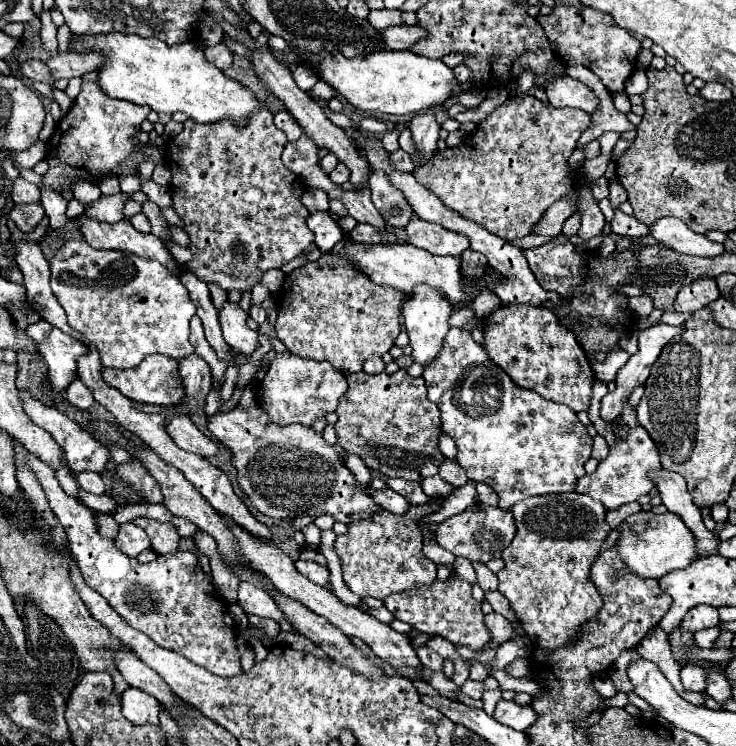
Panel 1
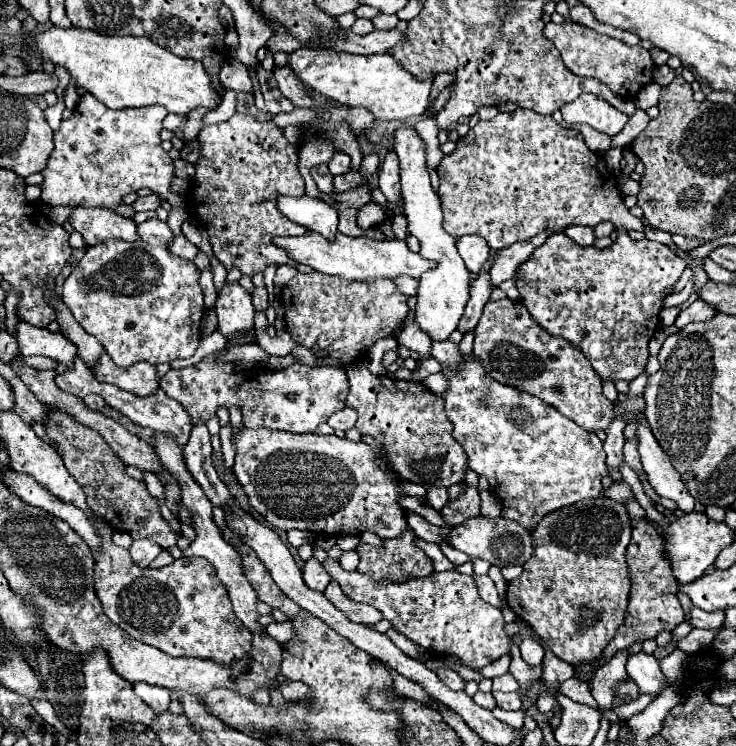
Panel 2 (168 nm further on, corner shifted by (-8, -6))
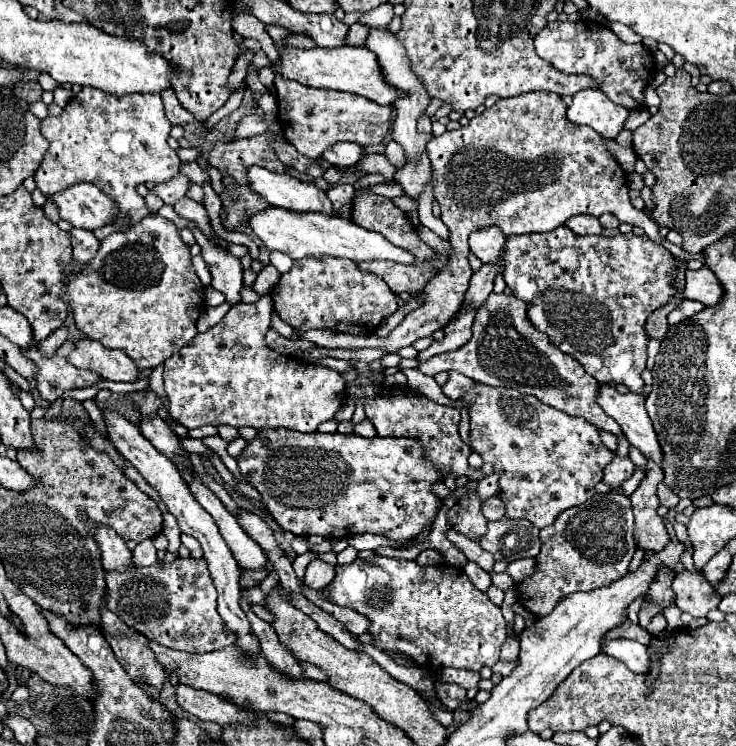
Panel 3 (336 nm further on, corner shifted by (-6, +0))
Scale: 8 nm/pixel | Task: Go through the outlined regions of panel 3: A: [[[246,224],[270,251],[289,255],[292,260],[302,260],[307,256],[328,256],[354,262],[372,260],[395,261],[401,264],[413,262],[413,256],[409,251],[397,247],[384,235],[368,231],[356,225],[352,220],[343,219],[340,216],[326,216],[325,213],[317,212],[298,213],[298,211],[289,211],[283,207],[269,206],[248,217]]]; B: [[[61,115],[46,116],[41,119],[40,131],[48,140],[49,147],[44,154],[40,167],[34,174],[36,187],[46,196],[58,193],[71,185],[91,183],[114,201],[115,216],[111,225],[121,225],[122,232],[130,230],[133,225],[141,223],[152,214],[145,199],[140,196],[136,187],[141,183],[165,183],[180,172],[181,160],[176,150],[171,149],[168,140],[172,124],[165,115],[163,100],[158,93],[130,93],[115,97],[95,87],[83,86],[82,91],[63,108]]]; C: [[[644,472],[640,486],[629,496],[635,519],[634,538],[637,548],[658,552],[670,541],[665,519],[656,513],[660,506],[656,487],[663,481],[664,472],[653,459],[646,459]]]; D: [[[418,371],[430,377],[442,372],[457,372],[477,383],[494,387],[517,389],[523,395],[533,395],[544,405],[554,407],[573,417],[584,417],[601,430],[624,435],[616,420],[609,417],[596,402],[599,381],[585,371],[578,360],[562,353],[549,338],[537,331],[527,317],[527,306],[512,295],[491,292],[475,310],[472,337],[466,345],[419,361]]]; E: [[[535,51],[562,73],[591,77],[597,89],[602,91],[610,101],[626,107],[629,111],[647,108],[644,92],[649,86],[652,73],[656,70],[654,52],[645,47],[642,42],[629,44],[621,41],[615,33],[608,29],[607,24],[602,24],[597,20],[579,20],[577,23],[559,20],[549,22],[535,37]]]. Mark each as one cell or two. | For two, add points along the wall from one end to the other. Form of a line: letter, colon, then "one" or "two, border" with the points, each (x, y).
A: one
B: one
C: one
D: one
E: one

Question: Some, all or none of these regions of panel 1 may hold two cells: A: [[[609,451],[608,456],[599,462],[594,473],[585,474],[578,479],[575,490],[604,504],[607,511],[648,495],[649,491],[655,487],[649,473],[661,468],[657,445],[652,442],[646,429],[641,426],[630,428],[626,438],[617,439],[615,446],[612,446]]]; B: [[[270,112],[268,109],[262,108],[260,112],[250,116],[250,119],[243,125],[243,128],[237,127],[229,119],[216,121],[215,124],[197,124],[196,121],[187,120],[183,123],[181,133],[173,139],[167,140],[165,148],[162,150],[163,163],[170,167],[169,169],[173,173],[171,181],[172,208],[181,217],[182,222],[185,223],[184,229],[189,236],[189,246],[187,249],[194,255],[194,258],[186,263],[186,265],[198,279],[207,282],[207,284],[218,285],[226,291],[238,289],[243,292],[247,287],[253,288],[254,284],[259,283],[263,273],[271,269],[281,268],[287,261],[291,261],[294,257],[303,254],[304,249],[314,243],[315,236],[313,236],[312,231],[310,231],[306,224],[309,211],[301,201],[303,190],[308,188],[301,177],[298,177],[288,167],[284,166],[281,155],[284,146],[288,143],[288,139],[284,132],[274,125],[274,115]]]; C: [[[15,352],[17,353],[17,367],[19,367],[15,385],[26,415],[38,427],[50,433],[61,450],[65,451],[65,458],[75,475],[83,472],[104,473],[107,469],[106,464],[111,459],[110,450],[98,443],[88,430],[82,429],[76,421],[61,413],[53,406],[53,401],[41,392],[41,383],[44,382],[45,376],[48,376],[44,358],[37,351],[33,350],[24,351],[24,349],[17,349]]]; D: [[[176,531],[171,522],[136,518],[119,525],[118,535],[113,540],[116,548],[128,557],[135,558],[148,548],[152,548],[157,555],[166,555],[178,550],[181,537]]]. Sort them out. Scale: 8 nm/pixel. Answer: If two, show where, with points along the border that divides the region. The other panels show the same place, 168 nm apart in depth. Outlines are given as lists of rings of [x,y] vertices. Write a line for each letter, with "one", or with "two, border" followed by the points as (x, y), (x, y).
A: one
B: one
C: two, border (17, 389), (26, 389), (41, 402), (52, 406)
D: two, border (130, 522), (133, 522), (144, 531), (151, 547)

